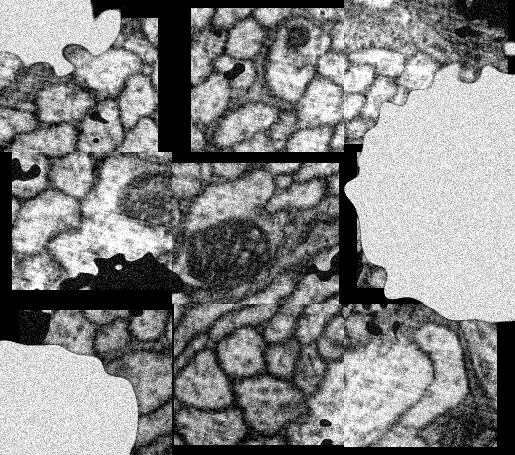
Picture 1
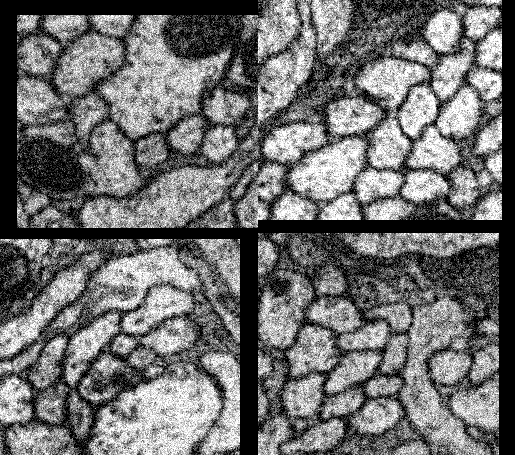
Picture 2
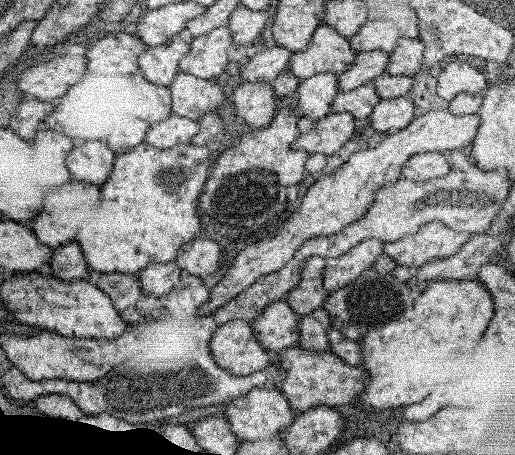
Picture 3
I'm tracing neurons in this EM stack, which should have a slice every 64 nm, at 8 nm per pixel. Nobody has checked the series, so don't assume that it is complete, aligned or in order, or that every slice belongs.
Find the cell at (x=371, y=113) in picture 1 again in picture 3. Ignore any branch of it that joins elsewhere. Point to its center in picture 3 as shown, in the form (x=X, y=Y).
(x=406, y=61)

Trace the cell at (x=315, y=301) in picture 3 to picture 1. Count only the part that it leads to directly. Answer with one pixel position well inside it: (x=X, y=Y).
(x=281, y=328)

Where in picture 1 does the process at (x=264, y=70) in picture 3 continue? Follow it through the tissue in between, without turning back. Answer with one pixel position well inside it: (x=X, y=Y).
(x=240, y=125)

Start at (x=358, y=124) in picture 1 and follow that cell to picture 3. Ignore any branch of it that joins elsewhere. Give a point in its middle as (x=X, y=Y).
(x=387, y=87)

